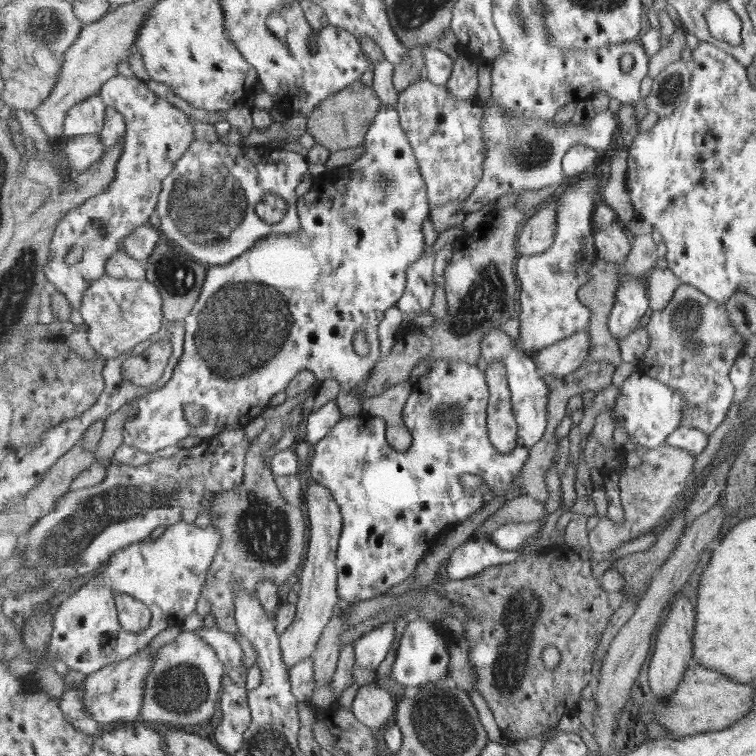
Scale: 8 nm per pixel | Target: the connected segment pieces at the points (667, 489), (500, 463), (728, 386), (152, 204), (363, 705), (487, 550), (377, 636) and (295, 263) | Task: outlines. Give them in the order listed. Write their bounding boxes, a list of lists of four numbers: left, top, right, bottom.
[[590,444,697,553],[310,328,551,604],[639,283,746,435],[45,75,196,309],[352,684,396,729],[446,539,519,581],[351,621,395,670],[123,104,432,453]]

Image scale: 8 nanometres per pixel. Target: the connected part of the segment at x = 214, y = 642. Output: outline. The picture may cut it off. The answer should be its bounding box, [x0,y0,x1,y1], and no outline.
[195,625,245,670]

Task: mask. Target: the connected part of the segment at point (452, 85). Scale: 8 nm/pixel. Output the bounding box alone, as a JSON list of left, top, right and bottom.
[447,54,479,101]

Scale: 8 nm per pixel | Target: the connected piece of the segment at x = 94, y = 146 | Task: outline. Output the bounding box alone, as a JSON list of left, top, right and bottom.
[65,133,105,174]

